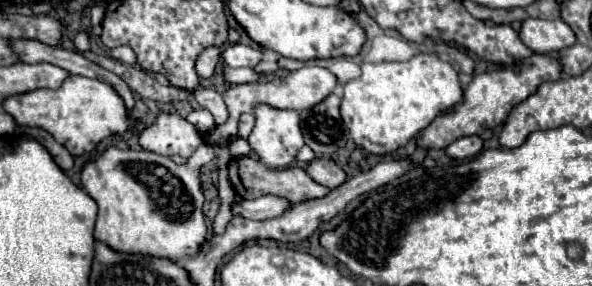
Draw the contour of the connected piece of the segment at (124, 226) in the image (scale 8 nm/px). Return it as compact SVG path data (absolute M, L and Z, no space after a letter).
M206 142L198 146L198 150L186 164L172 162L170 156L160 156L148 150L120 150L108 148L94 160L90 160L82 170L82 186L98 204L98 220L94 238L112 246L114 250L166 256L180 260L182 256L196 254L206 240L206 224L204 224L204 188L200 178L200 168L214 160L214 148Z

